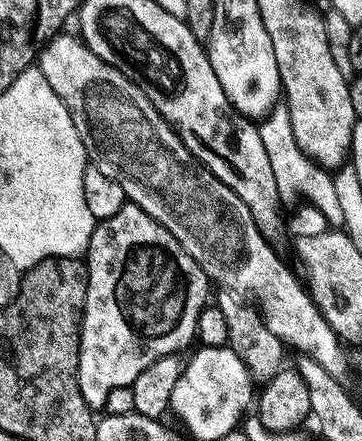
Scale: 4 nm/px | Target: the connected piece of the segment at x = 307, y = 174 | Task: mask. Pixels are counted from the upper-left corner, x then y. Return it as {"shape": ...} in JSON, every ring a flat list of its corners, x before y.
{"shape":[[278,104,259,122,263,136,263,149,271,159,271,172,275,172,277,186,286,195,298,194,308,205,318,209,326,217,328,225,333,228,344,227,343,209,339,208,338,193,333,183,334,175,324,166,311,161,299,148,295,140,295,132,291,128,289,107]]}

